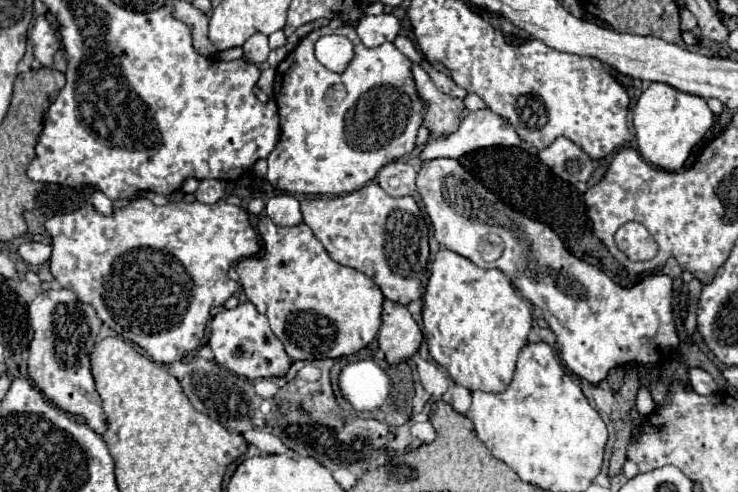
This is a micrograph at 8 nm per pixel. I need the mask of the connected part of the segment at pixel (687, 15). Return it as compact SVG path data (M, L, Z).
M686 7L680 9L680 27L682 31L692 31L696 27L696 17Z

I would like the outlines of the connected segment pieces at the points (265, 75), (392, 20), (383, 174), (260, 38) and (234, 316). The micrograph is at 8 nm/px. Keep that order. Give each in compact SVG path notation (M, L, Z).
M264 67L262 69L262 75L256 83L268 97L272 97L272 87L274 87L274 69L272 67Z
M388 13L362 17L358 21L358 37L366 47L378 47L384 41L394 41L398 31L400 31L398 19Z
M406 161L386 163L376 179L378 185L392 197L412 195L416 189L416 169Z
M254 33L244 45L244 57L256 65L262 65L270 53L270 47L268 47L268 37L262 35L262 33Z
M246 301L234 309L222 309L214 319L210 327L210 339L208 345L214 351L216 363L226 367L228 371L236 375L244 375L248 379L256 377L280 377L288 371L292 359L286 355L282 343L272 333L268 319L256 311L256 307Z

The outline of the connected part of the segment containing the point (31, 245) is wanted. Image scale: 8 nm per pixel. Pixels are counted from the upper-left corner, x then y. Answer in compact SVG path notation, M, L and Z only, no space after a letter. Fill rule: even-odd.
M28 241L28 243L22 243L18 247L18 255L30 265L42 265L44 261L50 259L50 253L52 253L52 247L46 245L46 243Z

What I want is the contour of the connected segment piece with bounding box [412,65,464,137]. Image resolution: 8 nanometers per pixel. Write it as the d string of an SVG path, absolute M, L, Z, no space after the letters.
M414 65L412 73L414 73L418 95L426 103L424 125L428 127L430 135L442 137L442 135L454 133L460 123L458 117L464 111L464 101L442 93L420 65Z

